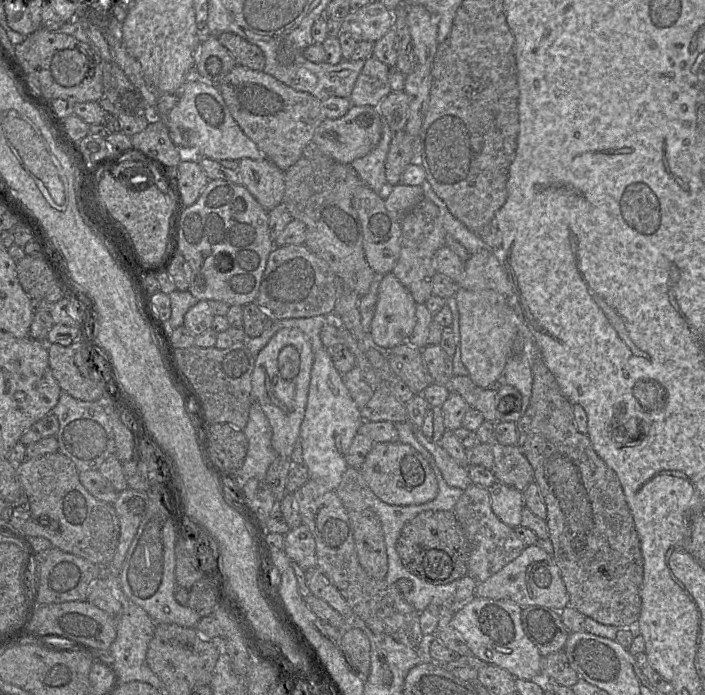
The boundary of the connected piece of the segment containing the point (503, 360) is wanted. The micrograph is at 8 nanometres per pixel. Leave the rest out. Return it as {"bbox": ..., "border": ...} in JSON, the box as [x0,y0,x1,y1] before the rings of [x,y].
{"bbox":[454,288,517,388],"border":[[[457,288],[454,295],[459,313],[459,332],[461,341],[461,361],[468,370],[468,376],[479,387],[492,388],[503,374],[509,357],[513,354],[513,345],[517,338],[517,317],[507,300],[493,290],[469,291]]]}

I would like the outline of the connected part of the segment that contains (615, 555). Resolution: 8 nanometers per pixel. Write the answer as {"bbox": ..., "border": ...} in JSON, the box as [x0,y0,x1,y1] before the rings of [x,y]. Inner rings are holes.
{"bbox":[516,329,644,628],"border":[[[528,329],[522,340],[521,352],[526,352],[530,356],[532,394],[526,412],[516,423],[516,445],[532,466],[534,482],[537,483],[546,505],[545,521],[553,546],[553,559],[568,592],[567,607],[577,609],[585,617],[601,624],[633,628],[641,611],[644,562],[640,539],[620,481],[616,473],[595,452],[587,434],[577,430],[573,404],[560,391]]]}

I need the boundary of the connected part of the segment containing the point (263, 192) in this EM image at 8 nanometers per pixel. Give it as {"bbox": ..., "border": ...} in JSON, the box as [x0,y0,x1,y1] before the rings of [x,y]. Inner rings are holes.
{"bbox":[238,159,285,211],"border":[[[241,159],[238,174],[243,185],[266,210],[271,211],[283,201],[285,171],[268,159]]]}

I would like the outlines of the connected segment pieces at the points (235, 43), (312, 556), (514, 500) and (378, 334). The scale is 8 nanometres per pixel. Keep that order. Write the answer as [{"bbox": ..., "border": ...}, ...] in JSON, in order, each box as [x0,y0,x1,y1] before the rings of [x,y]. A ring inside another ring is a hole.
[{"bbox":[218,32,265,71],"border":[[[223,32],[218,35],[218,39],[232,53],[238,64],[257,71],[264,69],[265,56],[257,45],[233,32]]]},{"bbox":[283,524,317,571],"border":[[[305,524],[292,528],[284,536],[283,551],[304,571],[317,567],[315,540]]]},{"bbox":[488,481,524,528],"border":[[[497,481],[488,490],[491,508],[500,521],[511,528],[519,526],[524,508],[523,493]]]},{"bbox":[371,273,416,349],"border":[[[393,273],[384,275],[378,289],[371,335],[381,347],[391,349],[408,341],[415,323],[416,302]]]}]

